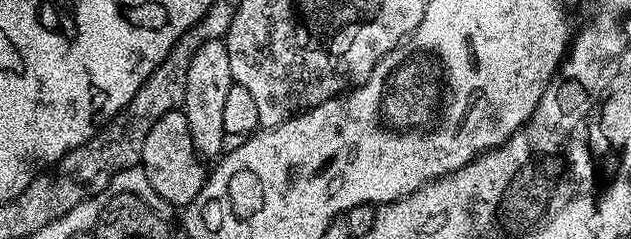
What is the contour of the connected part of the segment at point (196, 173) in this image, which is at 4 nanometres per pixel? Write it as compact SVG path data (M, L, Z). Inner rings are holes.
M183 109L171 110L150 128L146 135L146 145L142 147L142 171L144 178L148 181L148 186L164 202L169 202L172 206L183 208L191 204L194 196L202 192L206 177L202 158L196 153L194 142L191 139L190 126L184 115Z

